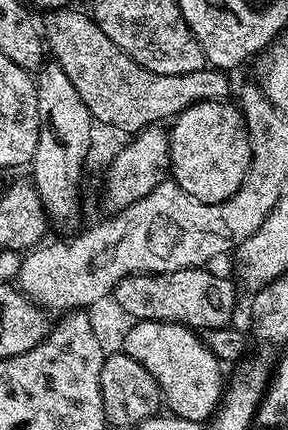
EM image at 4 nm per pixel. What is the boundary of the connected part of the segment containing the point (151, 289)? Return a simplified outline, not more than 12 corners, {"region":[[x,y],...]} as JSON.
{"region":[[198,267],[129,276],[113,298],[132,320],[199,333],[235,315],[234,285]]}

